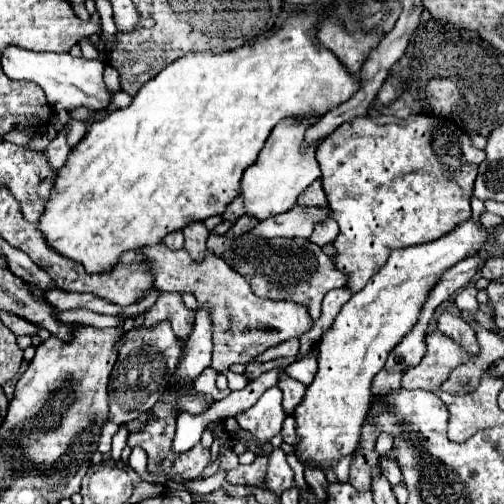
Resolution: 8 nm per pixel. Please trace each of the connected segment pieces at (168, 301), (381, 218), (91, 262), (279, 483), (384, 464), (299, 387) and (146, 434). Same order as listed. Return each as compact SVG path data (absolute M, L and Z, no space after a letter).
M159 292L155 306L145 314L145 326L155 326L161 320L169 320L175 334L181 340L187 340L193 328L193 310L183 304L181 294L177 292Z
M411 114L405 120L393 116L363 116L339 126L317 146L317 162L321 166L323 190L331 206L331 218L339 224L335 264L349 274L347 286L359 292L367 280L385 264L391 250L415 246L441 238L459 222L471 216L470 198L479 164L485 152L477 150L471 136L447 118L431 114Z
M297 12L291 14L285 24L269 38L259 38L253 44L245 44L237 50L227 50L221 54L213 54L213 52L197 52L197 54L187 54L183 58L177 58L175 62L171 62L169 66L165 66L161 70L161 74L157 74L155 78L151 78L149 82L143 84L143 88L139 90L137 96L133 96L133 102L127 108L119 108L119 110L111 110L103 120L97 120L89 126L85 138L73 148L73 152L69 154L67 164L59 170L57 174L57 182L53 188L53 194L45 206L45 212L37 224L37 228L43 232L45 240L49 242L49 246L53 246L59 254L65 254L67 258L81 262L85 266L87 272L101 272L101 270L109 270L117 264L119 254L125 250L135 250L135 248L143 248L147 244L157 244L163 240L165 234L173 232L173 230L181 230L185 224L193 222L193 220L205 220L213 214L221 214L225 210L225 206L239 196L239 182L241 176L245 172L245 168L249 168L255 160L257 154L261 152L269 132L273 130L273 126L285 118L321 118L323 114L327 114L329 110L337 108L339 104L347 102L361 86L361 78L359 74L351 74L343 62L327 48L323 48L317 42L317 30L321 28L321 16L317 14L305 14L305 12Z
M275 448L269 454L269 468L267 468L267 488L275 494L281 494L285 488L295 486L293 484L293 470L287 464L287 454L281 448Z
M385 456L381 458L381 470L385 474L385 478L391 482L391 484L399 484L401 482L401 470L397 466L395 460L387 460Z
M285 372L279 374L279 384L277 386L283 392L283 408L285 408L285 412L293 414L295 406L303 400L307 388L303 384L299 384L297 380L293 380L291 376L287 376Z
M165 394L157 402L157 406L153 406L147 426L141 432L137 432L137 434L129 434L129 442L127 444L129 446L141 446L147 452L147 456L149 456L149 470L151 472L165 474L167 478L173 478L175 474L181 474L183 478L195 480L195 478L201 476L201 472L205 470L205 466L209 462L209 450L203 450L201 444L197 444L189 452L183 452L183 454L171 452L171 442L173 442L173 434L175 434L175 418L177 418L177 414L173 414L175 402L177 402L177 398Z

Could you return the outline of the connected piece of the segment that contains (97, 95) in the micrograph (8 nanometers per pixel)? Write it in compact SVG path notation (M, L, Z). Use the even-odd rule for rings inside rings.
M7 46L1 54L1 64L3 64L3 72L11 80L29 80L29 82L39 84L55 112L73 110L79 106L103 110L109 104L111 92L103 84L105 64L99 58L87 60L87 58L73 58L67 52L63 52L63 54L33 52L33 50L25 50L19 46Z

